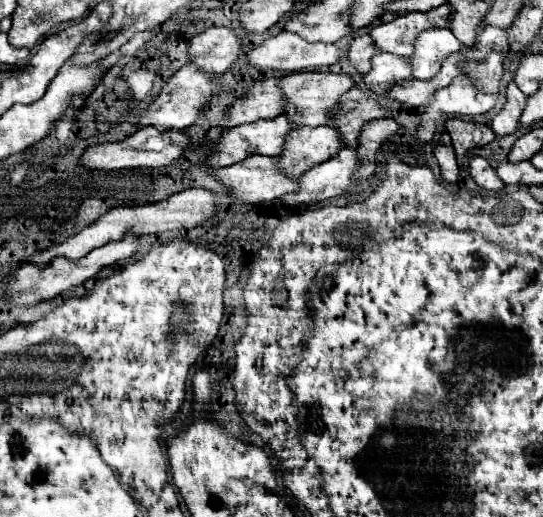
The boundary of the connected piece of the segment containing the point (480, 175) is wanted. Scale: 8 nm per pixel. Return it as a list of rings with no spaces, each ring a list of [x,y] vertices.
[[[474,156],[474,158],[470,160],[470,176],[472,176],[472,180],[474,180],[478,186],[482,186],[482,188],[486,188],[486,190],[498,192],[498,190],[504,188],[504,182],[498,178],[496,170],[488,164],[488,160],[484,160],[484,158],[480,158],[480,156]]]

